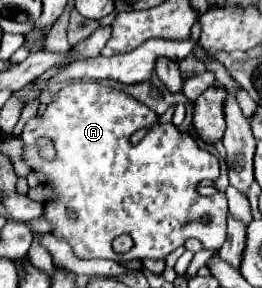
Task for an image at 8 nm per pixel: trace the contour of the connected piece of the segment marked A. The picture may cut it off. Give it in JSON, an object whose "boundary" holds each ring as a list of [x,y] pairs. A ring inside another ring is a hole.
{"boundary":[[[76,81],[54,97],[54,101],[48,105],[42,117],[32,117],[24,127],[22,141],[24,141],[24,157],[28,165],[34,171],[44,171],[50,177],[48,183],[56,189],[56,197],[54,197],[56,201],[50,199],[44,205],[44,215],[54,227],[54,235],[58,239],[68,241],[76,257],[82,259],[102,257],[114,261],[130,261],[130,259],[146,259],[146,257],[164,259],[170,251],[180,247],[188,237],[196,237],[204,245],[204,249],[212,249],[212,251],[218,251],[224,245],[226,241],[224,221],[228,215],[226,195],[218,193],[218,195],[202,197],[196,193],[198,181],[218,179],[220,175],[218,157],[200,149],[196,141],[190,137],[190,133],[180,133],[178,127],[174,127],[172,123],[156,125],[156,121],[158,115],[146,105],[132,99],[130,95],[116,89],[108,89],[100,83]],[[144,127],[148,127],[148,133],[138,145],[132,145],[130,143],[132,133]],[[40,137],[52,139],[52,145],[56,149],[56,157],[50,163],[42,163],[42,157],[38,153],[36,141]],[[68,209],[76,213],[76,221],[66,221]],[[204,213],[210,213],[212,217],[208,225],[202,225],[200,221]],[[122,233],[128,233],[134,239],[134,247],[128,253],[114,253],[112,241]]]}

